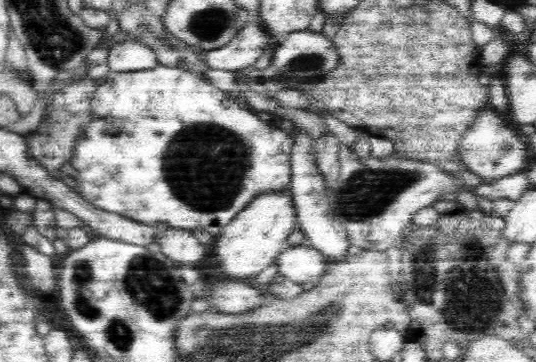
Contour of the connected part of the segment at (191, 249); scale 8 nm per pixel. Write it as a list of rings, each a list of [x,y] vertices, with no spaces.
[[[170,227],[167,231],[159,233],[155,242],[160,245],[161,251],[178,264],[192,264],[198,268],[205,250],[194,232],[186,229]]]

